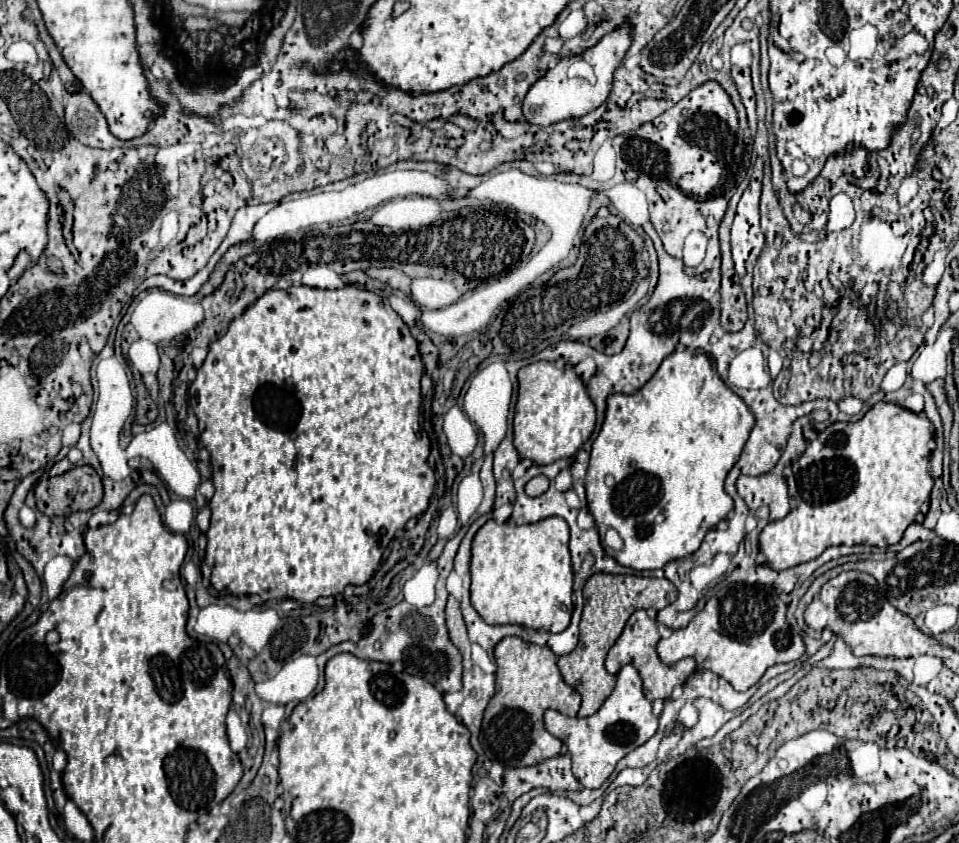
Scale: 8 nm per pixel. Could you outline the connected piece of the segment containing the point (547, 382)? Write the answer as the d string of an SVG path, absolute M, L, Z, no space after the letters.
M535 362L519 370L519 392L515 404L515 448L521 458L529 458L535 464L553 464L559 458L571 458L589 440L595 430L595 406L587 394L585 384L573 368L557 368L551 362Z

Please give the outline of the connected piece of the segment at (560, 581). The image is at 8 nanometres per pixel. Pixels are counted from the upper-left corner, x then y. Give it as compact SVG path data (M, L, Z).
M553 516L535 524L517 526L513 522L495 524L487 520L473 538L471 546L471 604L487 624L519 624L527 628L545 628L563 632L569 626L573 610L573 568L569 556L569 526Z

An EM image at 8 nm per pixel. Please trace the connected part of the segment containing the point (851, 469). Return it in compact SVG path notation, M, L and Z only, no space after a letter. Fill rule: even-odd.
M877 402L861 420L857 422L833 422L829 424L823 432L819 432L819 436L807 444L807 450L803 452L803 456L791 464L791 476L787 478L787 486L789 486L789 500L791 500L791 512L777 522L769 522L761 534L759 534L759 548L761 552L767 556L767 566L773 570L787 570L793 568L797 564L815 560L819 554L823 554L825 548L829 546L853 546L853 544L867 544L867 546L877 546L877 548L889 548L893 544L897 544L903 538L903 532L909 524L915 522L915 516L921 510L921 504L929 500L931 488L933 488L933 478L929 474L929 440L933 438L933 430L931 430L931 422L925 414L915 414L911 410L905 410L901 406L895 406L891 402Z

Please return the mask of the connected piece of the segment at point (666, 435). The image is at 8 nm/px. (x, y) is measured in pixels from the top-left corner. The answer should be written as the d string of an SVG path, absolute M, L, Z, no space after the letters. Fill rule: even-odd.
M675 350L661 362L659 370L641 390L631 396L611 394L607 398L605 422L593 442L585 490L589 512L595 518L599 534L603 536L605 528L613 526L623 540L623 550L613 552L613 558L621 566L655 570L671 560L691 556L701 546L705 534L713 530L719 520L729 516L733 500L723 490L723 482L727 472L739 460L753 424L753 412L723 384L709 356L701 350ZM607 474L615 478L615 488L605 486ZM659 512L665 514L665 518L661 524L655 524Z

